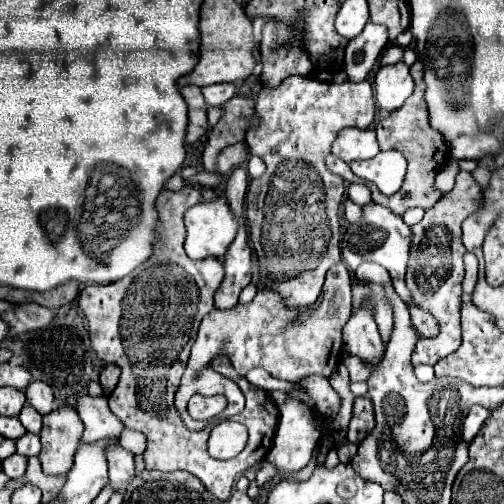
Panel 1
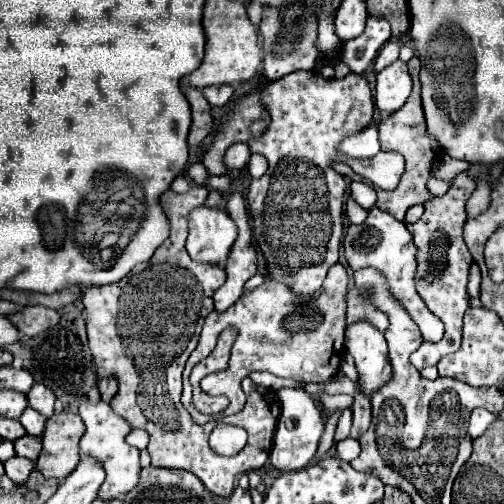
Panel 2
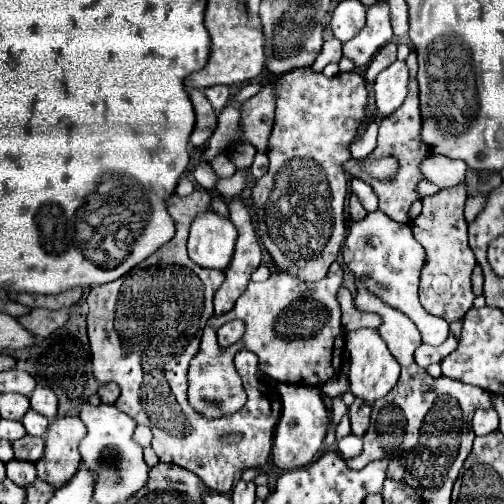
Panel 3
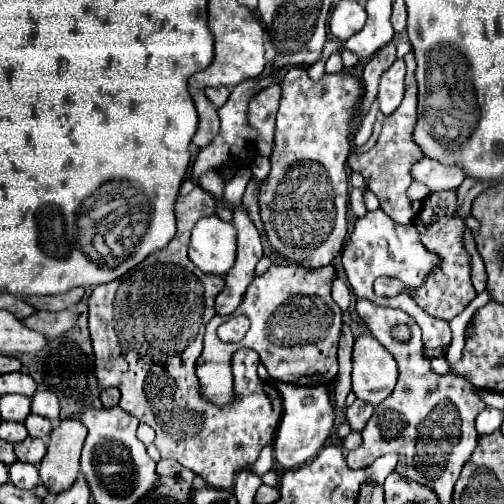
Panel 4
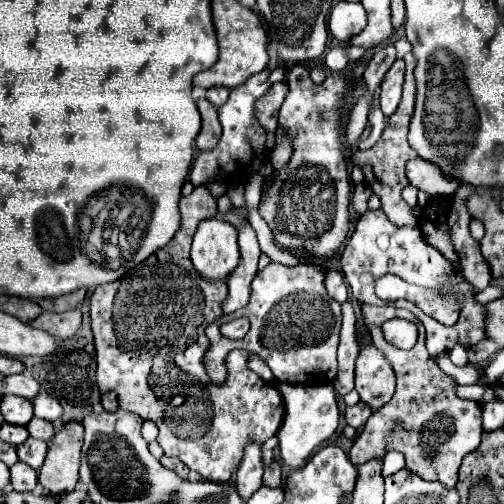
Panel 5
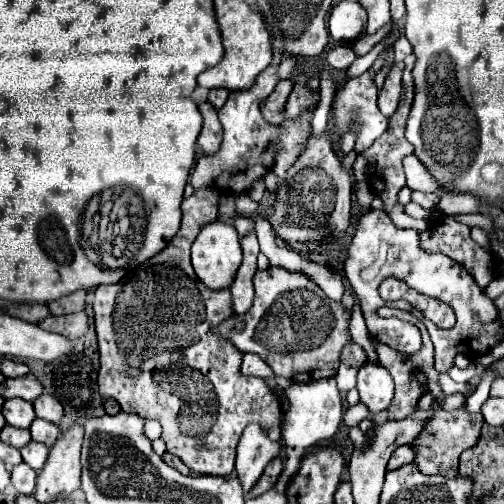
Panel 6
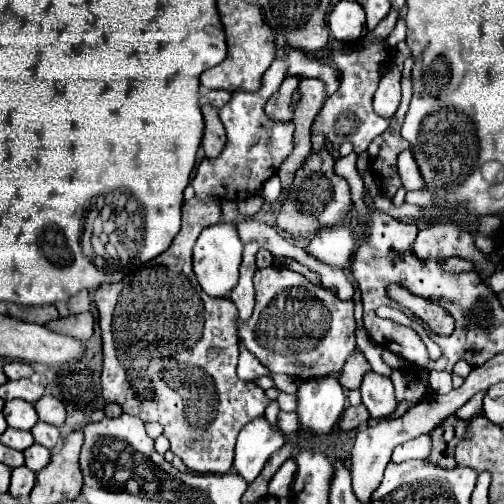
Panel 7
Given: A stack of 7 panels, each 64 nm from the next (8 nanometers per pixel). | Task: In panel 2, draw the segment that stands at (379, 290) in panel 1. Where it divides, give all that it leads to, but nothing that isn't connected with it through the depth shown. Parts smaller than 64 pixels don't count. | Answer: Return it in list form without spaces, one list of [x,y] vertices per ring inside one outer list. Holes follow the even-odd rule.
[[[350,286],[348,290],[348,314],[346,314],[346,324],[349,326],[358,320],[368,320],[374,324],[380,332],[388,330],[388,318],[384,312],[380,312],[368,296],[360,292],[360,288]]]

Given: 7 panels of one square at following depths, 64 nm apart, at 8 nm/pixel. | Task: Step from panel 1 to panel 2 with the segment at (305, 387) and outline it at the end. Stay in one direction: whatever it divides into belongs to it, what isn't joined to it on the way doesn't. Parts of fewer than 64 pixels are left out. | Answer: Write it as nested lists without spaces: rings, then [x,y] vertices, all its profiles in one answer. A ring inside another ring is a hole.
[[[320,392],[318,402],[322,404],[324,418],[328,420],[336,410],[348,408],[352,404],[352,396],[348,396],[348,394],[326,394],[326,392]]]

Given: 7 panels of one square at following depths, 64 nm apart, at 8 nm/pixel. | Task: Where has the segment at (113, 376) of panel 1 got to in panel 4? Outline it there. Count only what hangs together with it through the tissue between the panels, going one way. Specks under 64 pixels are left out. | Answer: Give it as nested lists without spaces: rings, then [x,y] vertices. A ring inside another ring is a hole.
[[[104,388],[100,392],[100,400],[104,406],[116,406],[120,400],[120,390],[118,388]]]

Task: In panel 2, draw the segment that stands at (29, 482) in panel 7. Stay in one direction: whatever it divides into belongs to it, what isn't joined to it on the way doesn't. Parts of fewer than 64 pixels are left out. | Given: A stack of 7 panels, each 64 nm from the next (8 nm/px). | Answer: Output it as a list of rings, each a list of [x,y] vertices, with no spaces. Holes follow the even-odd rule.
[[[12,456],[12,460],[6,460],[6,462],[4,462],[6,476],[8,476],[10,480],[14,480],[16,484],[26,482],[32,466],[34,466],[32,460],[24,460],[24,458],[20,458],[20,456]]]

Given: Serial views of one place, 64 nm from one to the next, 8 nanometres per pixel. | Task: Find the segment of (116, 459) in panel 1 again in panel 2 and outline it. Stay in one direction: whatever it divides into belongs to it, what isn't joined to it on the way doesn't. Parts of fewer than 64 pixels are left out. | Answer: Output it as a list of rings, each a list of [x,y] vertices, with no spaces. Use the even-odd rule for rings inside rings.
[[[84,400],[80,404],[80,416],[86,424],[86,432],[80,440],[80,454],[98,458],[106,470],[106,480],[100,488],[100,498],[108,502],[112,498],[124,496],[128,490],[132,490],[138,484],[138,474],[140,474],[140,460],[138,460],[140,452],[124,442],[126,434],[130,432],[130,424],[122,416],[114,414],[112,408],[102,400],[96,404],[90,400]]]

